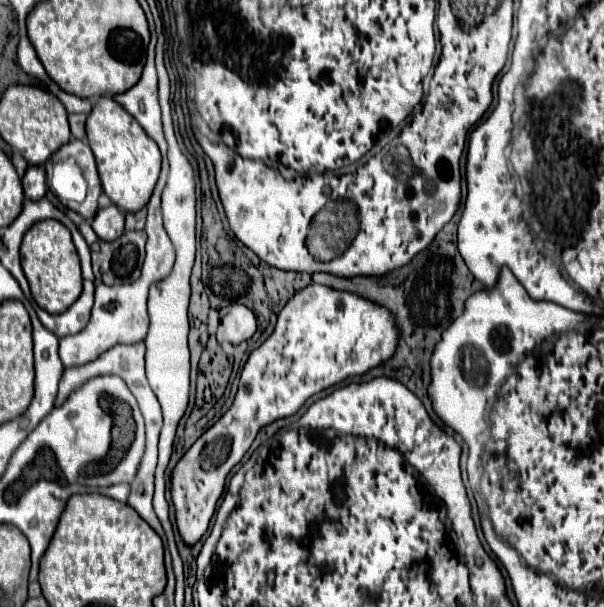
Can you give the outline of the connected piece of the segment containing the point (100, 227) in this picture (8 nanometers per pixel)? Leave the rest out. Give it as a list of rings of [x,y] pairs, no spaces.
[[[107,206],[107,208],[99,208],[95,218],[91,220],[91,226],[93,230],[97,232],[97,236],[105,242],[113,240],[113,238],[119,238],[123,234],[123,222],[125,222],[125,216],[123,212],[117,208],[117,206]]]

